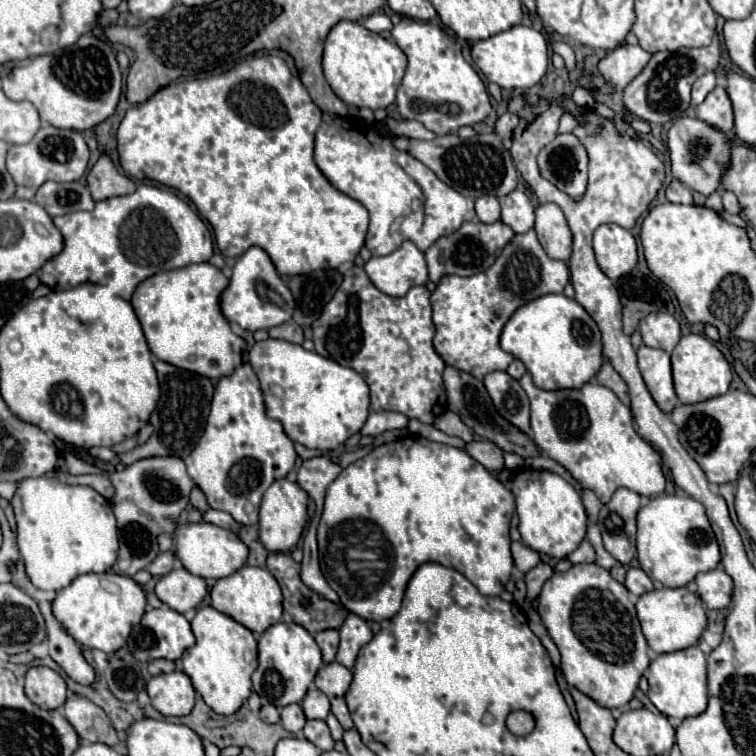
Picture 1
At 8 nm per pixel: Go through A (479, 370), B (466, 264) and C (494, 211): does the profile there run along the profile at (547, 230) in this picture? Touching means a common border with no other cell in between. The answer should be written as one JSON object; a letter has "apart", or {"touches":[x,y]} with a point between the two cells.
{"A":{"touches":[544,249]},"B":"apart","C":"apart"}

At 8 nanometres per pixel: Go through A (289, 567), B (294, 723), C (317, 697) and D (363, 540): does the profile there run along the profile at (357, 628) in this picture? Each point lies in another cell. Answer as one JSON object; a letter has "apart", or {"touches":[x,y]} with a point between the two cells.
{"A":{"touches":[343,621]},"B":"apart","C":"apart","D":{"touches":[359,616]}}

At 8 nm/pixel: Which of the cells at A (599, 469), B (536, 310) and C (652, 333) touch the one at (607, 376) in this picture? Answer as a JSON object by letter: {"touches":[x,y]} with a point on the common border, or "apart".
{"A":{"touches":[612,391]},"B":{"touches":[598,368]},"C":"apart"}

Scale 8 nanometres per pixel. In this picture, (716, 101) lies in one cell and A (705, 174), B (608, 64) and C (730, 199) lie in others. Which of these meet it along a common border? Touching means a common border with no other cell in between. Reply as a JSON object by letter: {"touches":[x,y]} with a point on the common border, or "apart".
{"A":{"touches":[712,125]},"B":"apart","C":"apart"}

